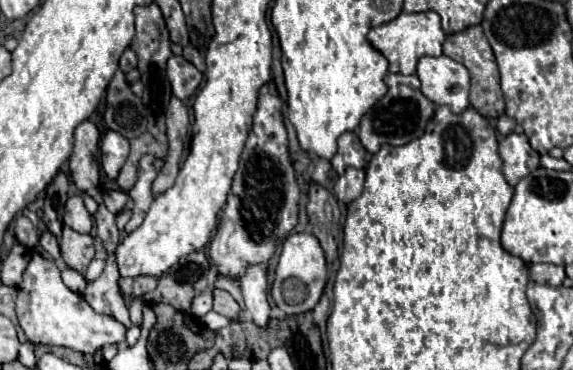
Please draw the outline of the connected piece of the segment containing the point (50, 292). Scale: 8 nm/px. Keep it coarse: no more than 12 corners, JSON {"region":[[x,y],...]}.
{"region":[[33,252],[17,320],[33,344],[95,354],[127,328]]}

